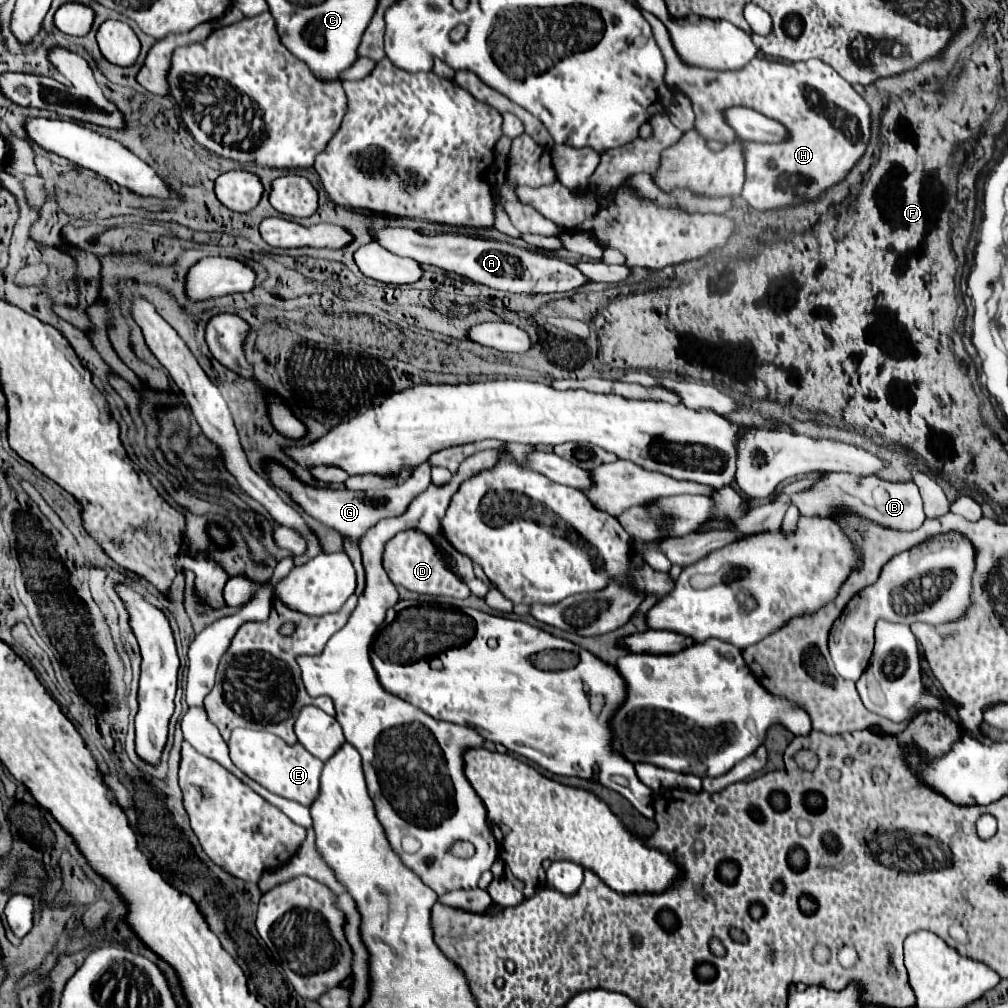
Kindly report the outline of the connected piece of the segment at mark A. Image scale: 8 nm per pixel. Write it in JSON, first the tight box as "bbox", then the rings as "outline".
{"bbox":[373,228,591,294],"outline":[[[383,228],[373,232],[377,244],[387,248],[397,256],[407,256],[419,260],[419,264],[431,264],[443,268],[447,272],[455,272],[465,276],[477,284],[485,284],[495,290],[515,292],[515,294],[559,294],[559,292],[575,292],[587,282],[591,282],[583,272],[575,266],[541,252],[529,252],[517,248],[507,242],[483,240],[465,234],[439,234],[439,236],[423,236],[409,228]]]}

